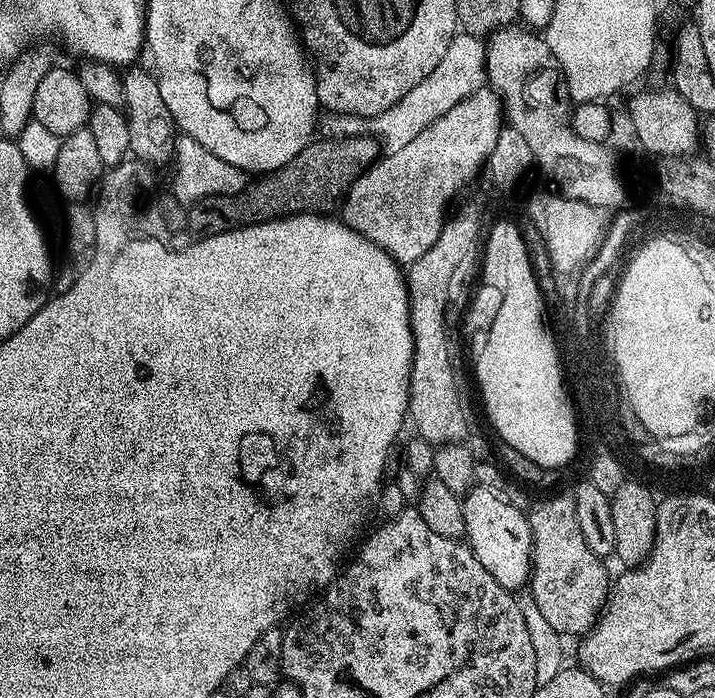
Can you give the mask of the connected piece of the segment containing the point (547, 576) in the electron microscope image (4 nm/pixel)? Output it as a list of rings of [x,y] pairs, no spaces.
[[[570,494],[552,496],[527,513],[532,531],[530,589],[542,615],[564,638],[583,637],[600,618],[608,603],[610,576],[605,561],[582,538],[578,513]]]

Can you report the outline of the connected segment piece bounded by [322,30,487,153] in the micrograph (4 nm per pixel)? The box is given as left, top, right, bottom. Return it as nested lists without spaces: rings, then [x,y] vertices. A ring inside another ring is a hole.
[[[463,30],[459,31],[434,70],[418,86],[404,94],[394,106],[390,106],[390,109],[372,117],[329,113],[325,117],[327,118],[325,122],[324,119],[322,122],[322,130],[323,128],[325,130],[323,133],[333,139],[370,135],[379,140],[387,153],[397,152],[427,126],[432,125],[438,117],[446,114],[447,110],[452,110],[458,102],[464,101],[470,94],[485,87],[487,83],[487,72],[484,69],[485,50],[486,44],[481,37],[470,35]]]

